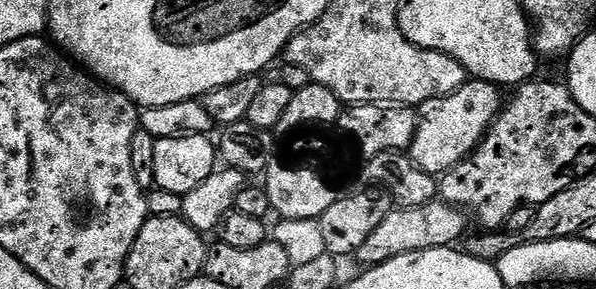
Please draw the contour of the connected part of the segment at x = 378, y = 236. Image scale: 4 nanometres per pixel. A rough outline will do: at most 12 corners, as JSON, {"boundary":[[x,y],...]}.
{"boundary":[[454,203],[396,206],[353,252],[364,268],[405,253],[455,247]]}

